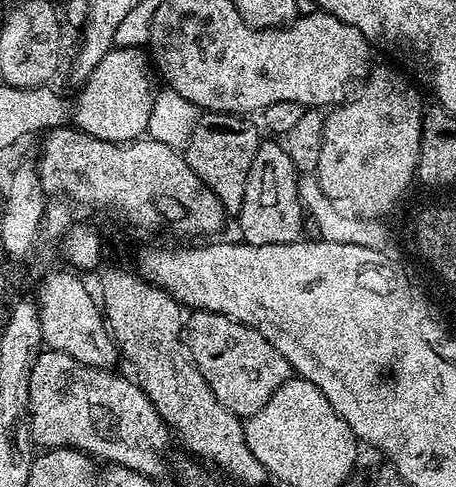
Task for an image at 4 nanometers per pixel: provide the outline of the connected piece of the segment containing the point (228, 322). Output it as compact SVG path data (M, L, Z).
M194 310L187 319L189 352L203 377L211 385L215 397L231 413L248 417L259 413L267 401L291 378L287 357L255 329L214 311Z

